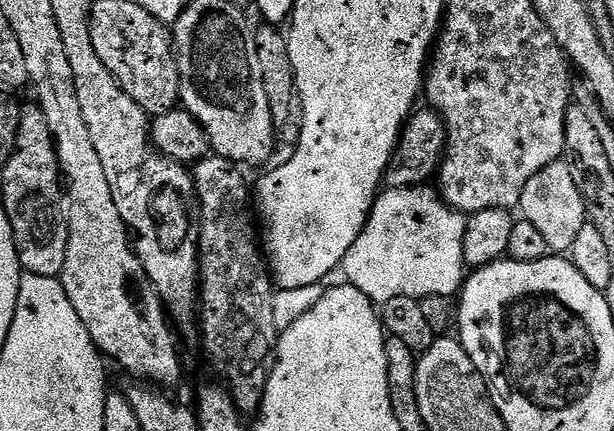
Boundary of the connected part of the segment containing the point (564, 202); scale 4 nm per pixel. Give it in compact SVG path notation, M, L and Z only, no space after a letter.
M568 163L549 164L539 170L539 174L535 174L535 178L531 178L531 182L527 182L523 190L519 212L524 220L535 226L535 230L539 230L539 234L543 234L543 242L550 253L568 253L575 238L587 223L585 200L581 196L579 186L575 186L573 171L569 169Z

